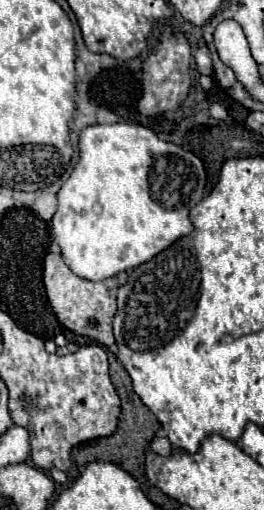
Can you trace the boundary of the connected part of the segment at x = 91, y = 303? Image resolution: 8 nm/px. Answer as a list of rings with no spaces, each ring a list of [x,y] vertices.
[[[48,253],[44,259],[44,287],[46,287],[48,301],[52,305],[52,311],[58,317],[58,321],[66,329],[70,329],[78,335],[92,337],[106,347],[114,345],[112,319],[116,313],[116,291],[122,283],[126,283],[126,273],[118,273],[116,277],[94,283],[94,281],[74,275],[70,271],[70,267],[64,263],[60,253]]]

